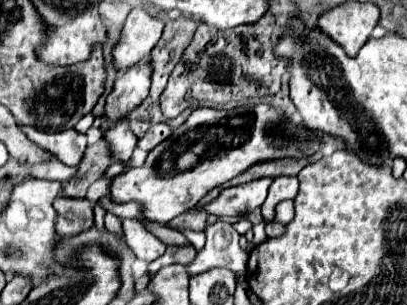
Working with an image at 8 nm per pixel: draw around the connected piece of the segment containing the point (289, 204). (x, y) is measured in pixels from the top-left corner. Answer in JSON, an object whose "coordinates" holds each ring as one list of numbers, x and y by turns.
{"coordinates":[[281,201,275,211,277,211,275,221,279,221,279,223,289,223,289,221,293,219,293,201]]}

